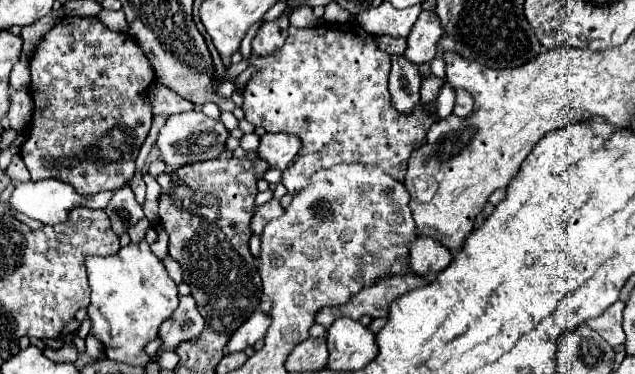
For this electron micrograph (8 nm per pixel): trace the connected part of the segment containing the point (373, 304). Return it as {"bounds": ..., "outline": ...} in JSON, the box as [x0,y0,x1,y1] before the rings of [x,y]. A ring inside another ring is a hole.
{"bounds":[317,272,427,328],"outline":[[[411,272],[381,278],[373,286],[357,292],[347,304],[335,306],[335,308],[323,308],[317,314],[317,324],[323,324],[325,328],[329,328],[333,324],[333,320],[337,320],[341,316],[347,316],[353,320],[359,320],[363,314],[369,314],[371,318],[387,316],[389,306],[397,296],[401,296],[413,288],[421,288],[425,284],[427,284],[425,278],[415,276]]]}

